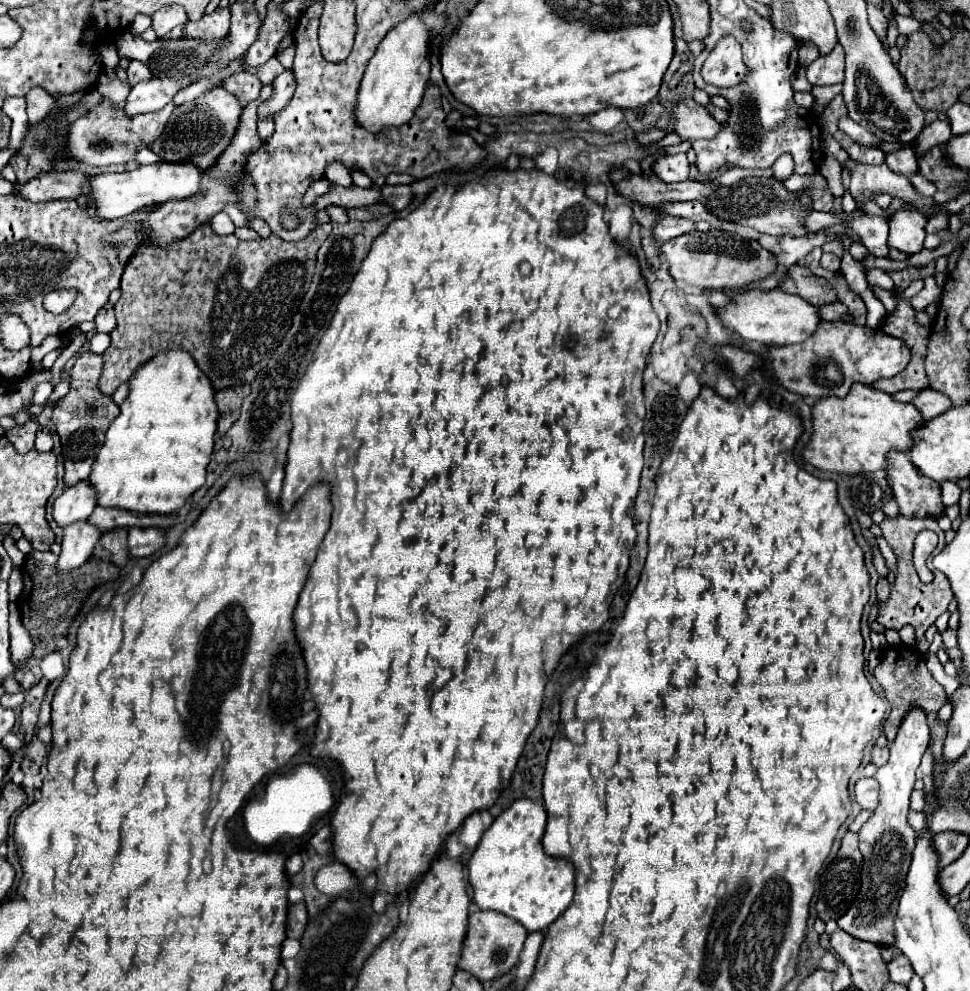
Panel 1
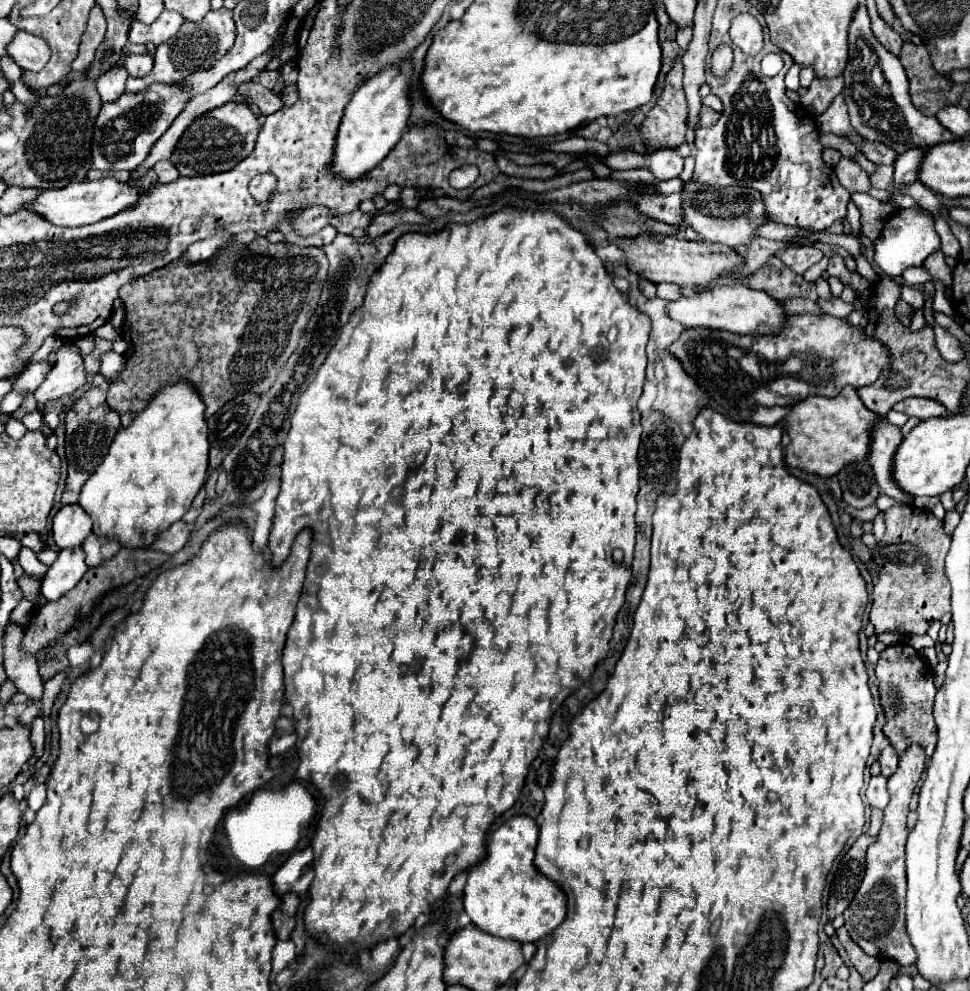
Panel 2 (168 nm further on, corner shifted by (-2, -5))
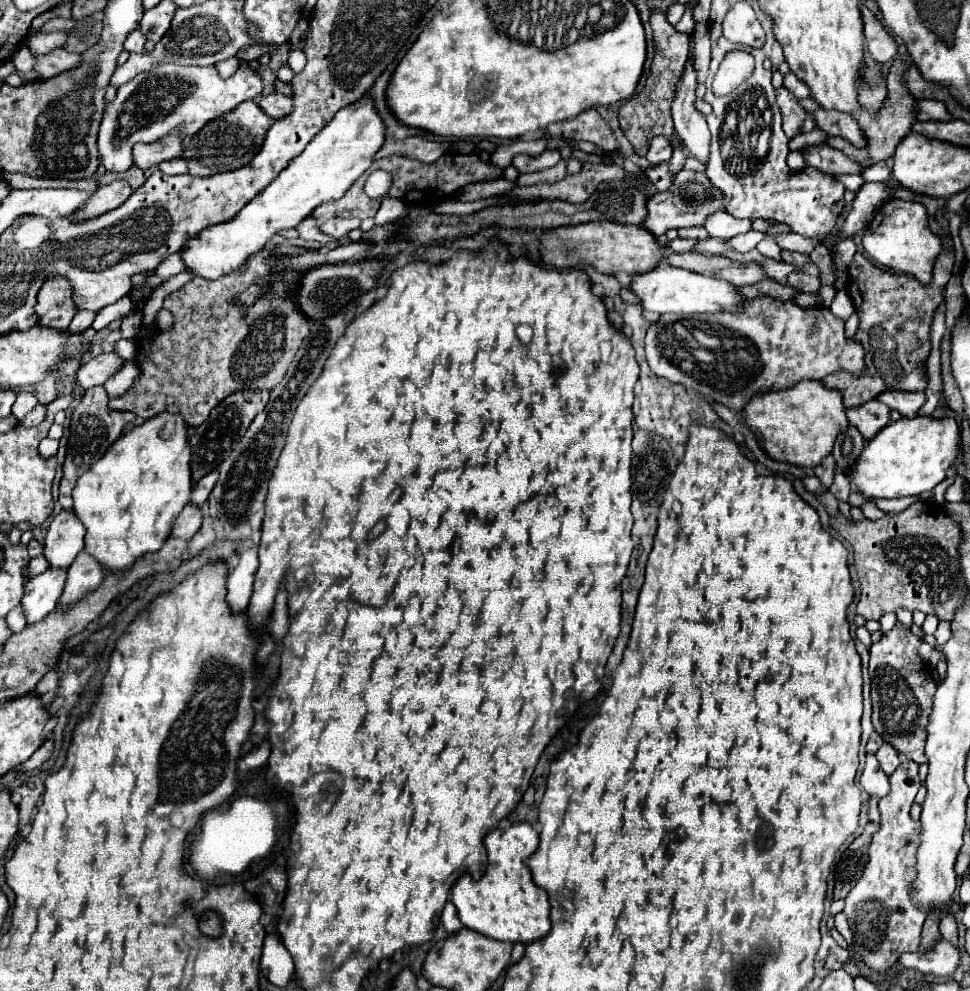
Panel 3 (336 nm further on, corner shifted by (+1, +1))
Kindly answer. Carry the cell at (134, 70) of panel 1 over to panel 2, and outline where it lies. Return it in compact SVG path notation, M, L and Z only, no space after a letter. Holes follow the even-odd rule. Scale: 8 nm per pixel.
M147 53L141 55L129 55L125 61L125 69L133 77L145 77L153 69L153 57Z

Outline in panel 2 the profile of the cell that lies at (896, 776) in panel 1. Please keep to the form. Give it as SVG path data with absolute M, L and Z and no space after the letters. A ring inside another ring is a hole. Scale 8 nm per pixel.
M911 745L905 751L905 755L899 759L897 771L887 781L891 801L885 807L883 827L877 835L877 841L867 849L867 871L865 871L863 883L843 913L845 927L851 939L867 955L873 955L881 961L893 959L899 965L911 965L913 959L917 959L917 953L913 951L909 943L909 935L905 931L905 891L907 891L905 841L909 835L907 831L909 803L921 779L923 769L925 769L925 753L921 751L919 745Z

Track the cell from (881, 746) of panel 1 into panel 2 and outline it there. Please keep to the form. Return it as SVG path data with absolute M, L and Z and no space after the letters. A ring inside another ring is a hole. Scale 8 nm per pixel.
M887 745L879 755L879 763L881 763L881 775L883 777L891 777L895 773L895 769L897 769L899 753L891 745Z

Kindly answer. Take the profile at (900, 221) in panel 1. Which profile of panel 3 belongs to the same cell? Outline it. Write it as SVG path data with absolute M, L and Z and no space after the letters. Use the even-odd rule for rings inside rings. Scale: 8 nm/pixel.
M890 199L886 205L882 205L876 211L872 223L868 225L868 229L864 233L862 243L864 243L866 255L872 261L876 261L896 273L912 275L922 285L932 283L932 269L934 269L936 257L942 251L942 241L936 233L932 233L928 213L922 203Z

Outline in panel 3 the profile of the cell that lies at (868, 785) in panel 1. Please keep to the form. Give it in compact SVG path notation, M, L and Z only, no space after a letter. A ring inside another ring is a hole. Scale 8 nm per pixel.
M870 753L866 755L866 765L864 765L864 771L860 775L860 785L870 795L876 795L876 797L888 795L888 791L890 791L888 777L882 773L882 769L876 761L876 755L870 755Z

